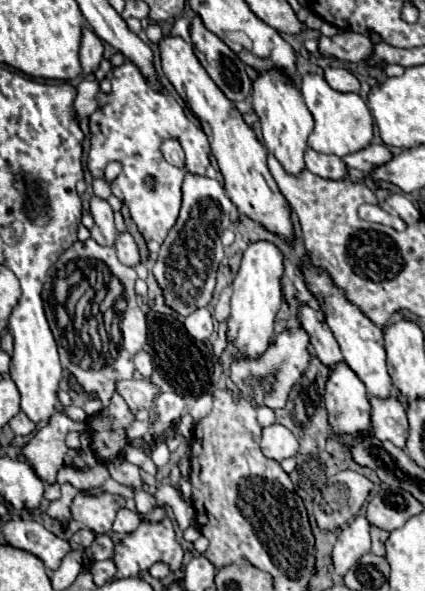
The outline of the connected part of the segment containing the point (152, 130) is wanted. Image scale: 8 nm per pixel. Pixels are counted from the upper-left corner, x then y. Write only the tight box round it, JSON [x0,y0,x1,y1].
[89,62,210,242]

